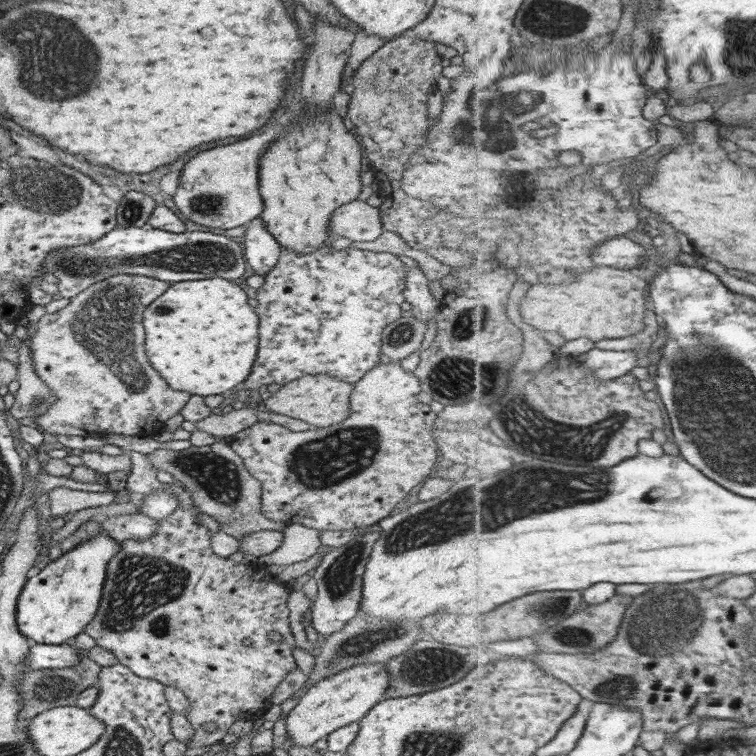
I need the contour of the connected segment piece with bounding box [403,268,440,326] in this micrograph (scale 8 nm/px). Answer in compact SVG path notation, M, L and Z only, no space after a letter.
M408 268L404 276L404 286L403 299L411 305L413 317L426 326L427 320L439 309L440 302L431 296L427 279L417 268Z

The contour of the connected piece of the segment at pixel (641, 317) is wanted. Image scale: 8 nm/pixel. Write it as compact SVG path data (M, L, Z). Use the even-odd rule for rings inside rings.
M595 266L591 271L579 272L573 282L535 284L521 304L521 314L529 324L543 328L547 332L559 332L567 340L575 340L575 338L584 336L596 344L605 339L628 337L641 332L646 327L646 308L650 307L645 302L645 291L648 285L648 280L640 272Z

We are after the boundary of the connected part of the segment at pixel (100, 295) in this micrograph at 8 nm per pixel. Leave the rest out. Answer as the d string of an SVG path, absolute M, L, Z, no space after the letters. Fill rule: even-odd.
M115 275L114 277L106 278L105 280L94 282L92 286L85 288L76 296L68 300L65 307L61 307L57 312L45 313L34 323L36 327L35 334L30 337L28 344L31 362L33 362L33 372L37 375L47 386L48 389L56 396L56 402L51 404L49 408L31 422L32 426L39 430L44 430L49 434L65 434L71 436L85 436L85 437L103 437L108 434L122 434L123 436L151 436L153 433L160 431L163 428L163 422L167 418L171 418L177 414L181 407L187 402L189 393L173 390L169 388L165 381L154 371L153 366L149 366L149 362L145 362L145 334L141 334L141 312L153 302L157 296L161 296L170 284L157 280L156 278L144 277L141 275Z

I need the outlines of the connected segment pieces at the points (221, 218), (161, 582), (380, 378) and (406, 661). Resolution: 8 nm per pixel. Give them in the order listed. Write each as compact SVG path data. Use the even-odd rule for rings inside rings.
M271 128L263 134L195 154L177 176L176 191L171 197L177 210L195 224L223 230L245 226L258 218L264 202L258 193L257 160L283 128Z
M195 504L187 509L176 509L167 518L157 520L158 524L156 532L153 536L145 540L127 538L119 542L120 549L109 559L106 566L105 582L101 589L101 598L93 618L84 626L83 633L90 636L95 641L97 646L104 648L107 652L115 655L117 662L126 666L133 674L141 678L151 678L163 685L169 685L180 690L187 701L189 701L189 712L185 714L191 729L193 729L193 736L191 740L185 745L187 749L194 749L199 747L210 747L212 745L220 744L222 738L225 736L227 729L233 722L237 720L255 720L267 708L272 705L271 696L278 684L296 667L296 662L292 657L292 648L294 647L293 635L289 631L289 624L287 623L287 615L289 610L285 606L288 594L284 591L283 583L277 581L272 576L267 576L264 568L265 565L259 566L251 563L234 564L228 559L217 556L210 547L210 533L209 530L197 523L194 514L198 510ZM270 632L277 632L281 636L279 643L271 643L267 639L267 634ZM243 638L251 640L250 646L241 645ZM213 722L216 729L214 732L205 732L203 730L203 723Z
M390 361L388 364L379 364L373 369L366 371L363 376L353 383L351 394L349 395L349 408L350 411L346 419L341 422L336 422L331 426L315 427L301 432L293 432L287 430L283 426L273 424L272 422L257 421L255 424L232 434L231 436L224 437L224 442L227 443L235 454L241 458L243 466L247 472L260 482L261 489L261 510L260 513L273 522L284 522L285 525L301 524L315 530L353 530L354 528L362 531L364 527L369 524L375 524L382 518L389 516L394 512L397 506L407 496L414 492L429 474L429 470L433 468L433 464L439 461L439 453L437 452L435 441L431 436L431 431L435 429L433 419L435 414L429 410L427 404L422 404L417 400L417 393L420 392L419 381L413 377L410 372L404 372L399 366L399 362Z
M426 638L413 641L408 649L383 662L383 665L388 674L388 687L384 692L385 699L405 698L445 688L461 680L465 676L465 672L472 667L469 662L469 652L465 650L465 647L441 644Z

